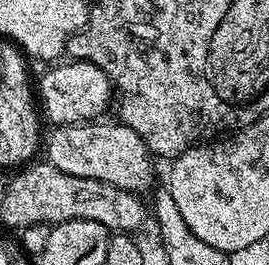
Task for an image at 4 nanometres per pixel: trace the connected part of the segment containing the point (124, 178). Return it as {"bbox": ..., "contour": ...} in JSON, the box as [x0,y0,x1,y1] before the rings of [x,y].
{"bbox":[45,120,153,194],"contour":[[[98,120],[56,125],[51,131],[49,142],[47,144],[46,141],[45,144],[46,159],[65,174],[109,182],[110,185],[129,189],[136,194],[152,187],[153,158],[143,140],[131,127],[118,122],[107,124],[105,120]]]}

